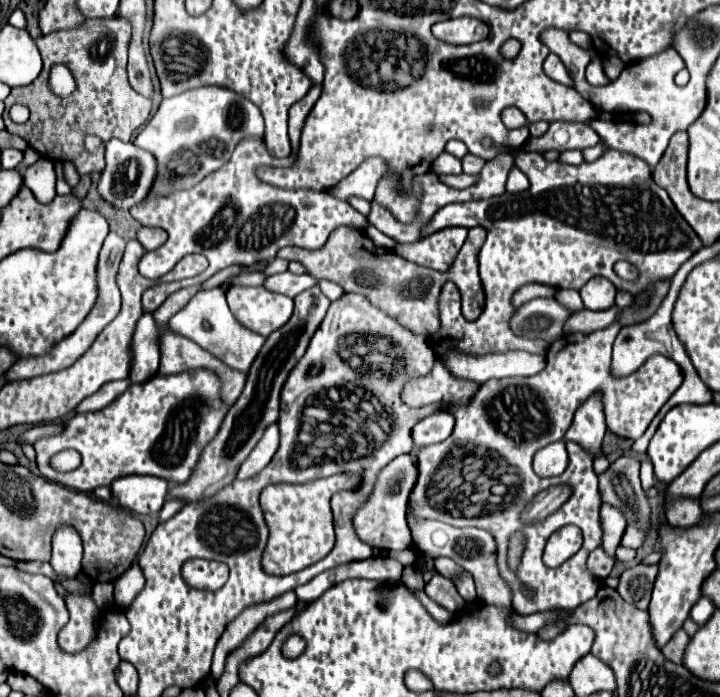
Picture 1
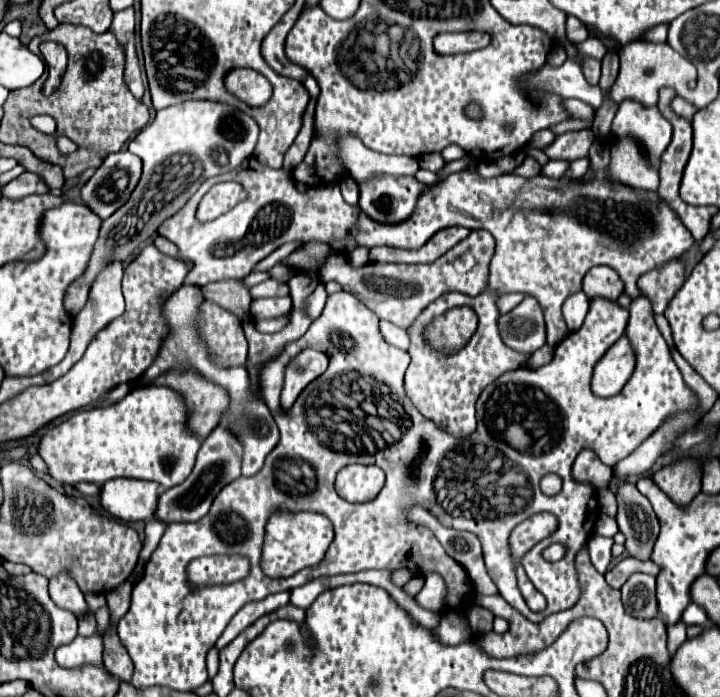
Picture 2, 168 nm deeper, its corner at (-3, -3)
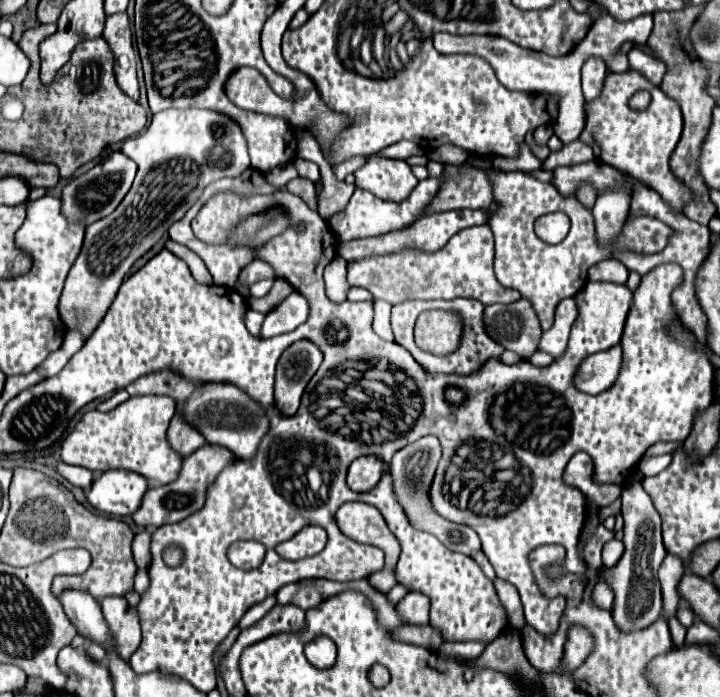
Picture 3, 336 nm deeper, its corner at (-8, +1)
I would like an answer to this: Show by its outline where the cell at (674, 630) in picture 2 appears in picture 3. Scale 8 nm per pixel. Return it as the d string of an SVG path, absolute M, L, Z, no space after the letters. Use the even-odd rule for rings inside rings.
M672 616L672 618L668 620L668 626L670 626L670 638L672 638L672 644L674 644L676 648L680 648L680 646L684 644L686 628L678 622L678 618L676 618L676 616Z

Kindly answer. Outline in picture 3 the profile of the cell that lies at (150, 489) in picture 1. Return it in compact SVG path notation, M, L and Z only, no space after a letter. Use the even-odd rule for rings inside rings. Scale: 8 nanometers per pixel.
M108 470L92 482L86 500L104 514L130 516L140 508L146 490L144 476L128 470Z

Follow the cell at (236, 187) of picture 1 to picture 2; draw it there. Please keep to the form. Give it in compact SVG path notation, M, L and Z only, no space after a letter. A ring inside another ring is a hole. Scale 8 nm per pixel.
M251 156L243 160L239 170L231 170L227 174L205 180L201 188L189 198L189 202L175 216L167 218L167 222L163 222L157 232L169 238L179 248L181 260L195 262L195 268L187 274L183 284L201 288L209 282L245 278L259 260L263 260L283 244L323 242L329 246L331 242L355 236L359 230L359 212L359 208L349 206L343 200L339 188L321 186L299 192L295 188L295 180L289 178L287 170L261 166L261 162ZM227 180L239 182L245 188L247 198L213 222L199 222L195 212L201 198L209 192L211 186Z

